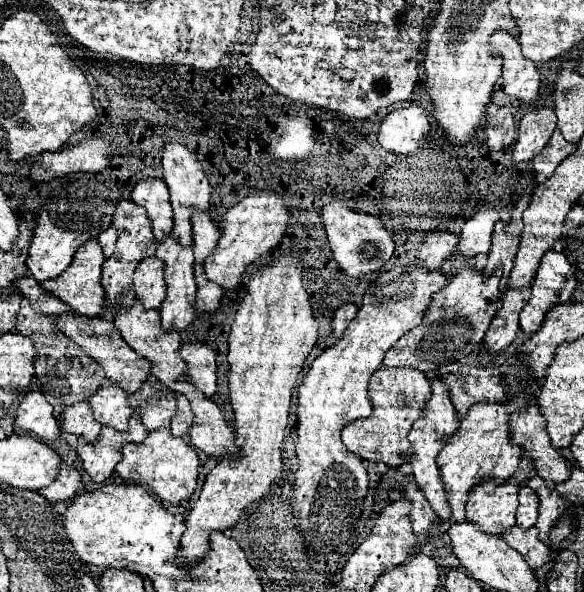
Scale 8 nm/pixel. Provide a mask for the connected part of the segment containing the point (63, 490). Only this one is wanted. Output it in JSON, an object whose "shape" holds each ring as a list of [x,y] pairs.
{"shape":[[[66,463],[60,465],[60,471],[56,475],[56,479],[52,481],[52,485],[40,489],[40,495],[46,497],[50,501],[50,497],[56,499],[70,499],[76,495],[76,489],[82,487],[80,481],[80,473],[74,467],[68,467]]]}

